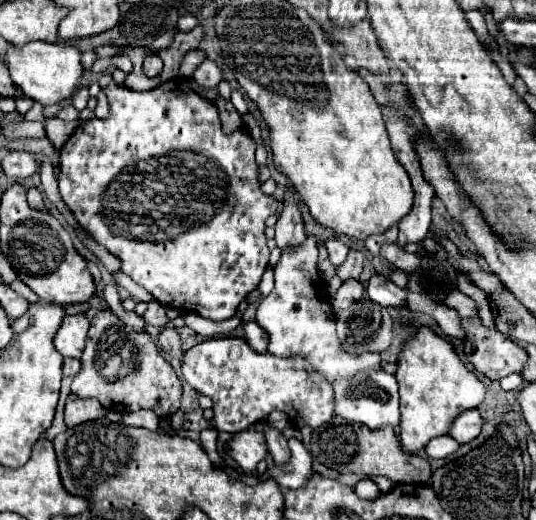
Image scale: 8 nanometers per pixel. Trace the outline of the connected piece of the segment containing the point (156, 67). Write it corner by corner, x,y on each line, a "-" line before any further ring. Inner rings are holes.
150,54
146,60
144,60
144,74
154,78
154,76
160,76
162,72
162,60
158,54

